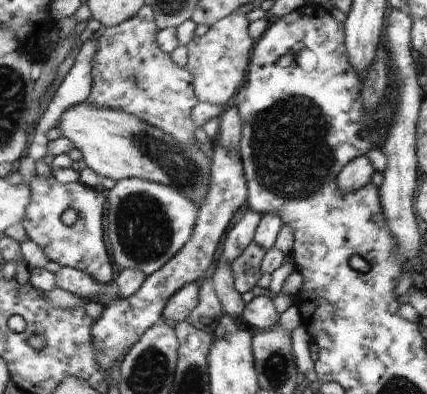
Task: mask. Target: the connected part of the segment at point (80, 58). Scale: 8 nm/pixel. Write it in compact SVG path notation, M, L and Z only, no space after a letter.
M94 36L83 43L83 46L80 48L80 52L77 53L77 59L75 59L73 67L71 67L71 70L67 73L64 82L57 87L55 95L53 95L53 99L51 99L51 102L47 105L48 107L46 112L43 113L40 119L37 119L37 122L35 123L33 141L30 142L29 152L26 154L27 157L33 161L33 163L47 157L47 143L49 143L49 139L47 139L47 132L53 128L57 128L61 115L63 115L69 107L75 107L77 103L88 102L92 93L93 59L95 59L95 56L97 55L97 49L99 49L99 47L97 47L97 39L95 39Z

